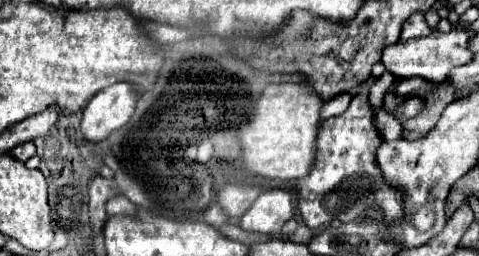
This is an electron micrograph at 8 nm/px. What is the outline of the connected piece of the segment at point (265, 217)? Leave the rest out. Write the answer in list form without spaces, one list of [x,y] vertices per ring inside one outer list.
[[[270,189],[262,193],[240,219],[240,227],[248,233],[280,231],[294,215],[294,197],[286,189]]]

